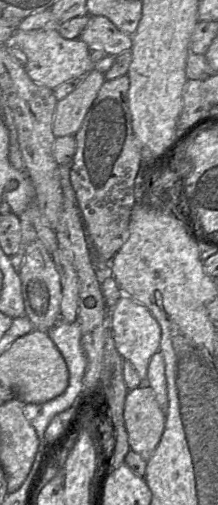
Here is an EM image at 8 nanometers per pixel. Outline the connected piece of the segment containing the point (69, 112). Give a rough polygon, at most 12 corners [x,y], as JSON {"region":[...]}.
{"region":[[93,69],[57,102],[55,138],[75,135],[105,80]]}

